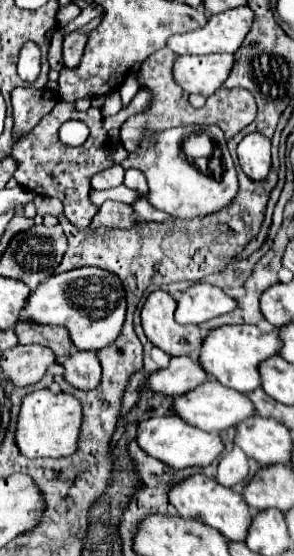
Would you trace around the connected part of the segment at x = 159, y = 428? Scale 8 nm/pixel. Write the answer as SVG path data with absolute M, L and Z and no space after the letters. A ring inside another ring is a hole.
M155 416L155 418L141 422L137 426L137 442L147 454L151 454L153 458L159 458L163 464L167 464L175 470L189 468L189 466L205 468L215 458L219 458L219 454L225 450L225 444L219 434L211 434L201 428L195 428L179 416L161 416L161 418Z

